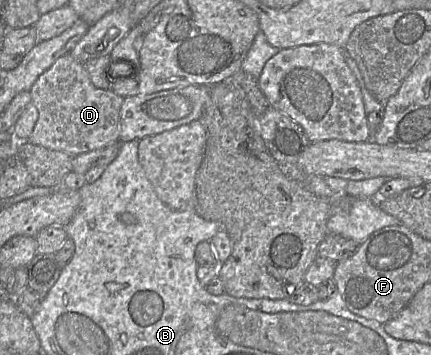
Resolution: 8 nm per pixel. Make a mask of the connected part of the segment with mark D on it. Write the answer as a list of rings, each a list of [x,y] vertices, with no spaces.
[[[71,54],[58,58],[31,87],[38,120],[27,141],[77,156],[119,141],[120,110],[124,97],[94,86],[84,63]]]

